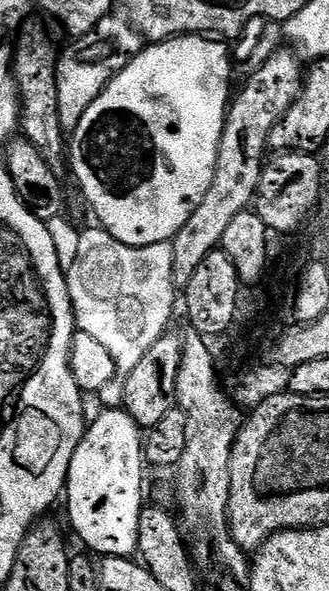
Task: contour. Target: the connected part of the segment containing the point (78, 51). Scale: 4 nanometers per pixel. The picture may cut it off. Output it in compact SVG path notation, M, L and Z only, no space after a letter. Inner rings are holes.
M114 18L100 20L87 35L77 36L71 47L61 48L56 65L56 105L60 109L60 125L66 133L74 132L92 101L144 49L144 40L137 29L125 18Z

